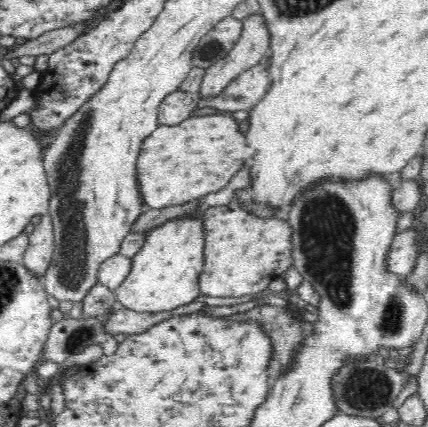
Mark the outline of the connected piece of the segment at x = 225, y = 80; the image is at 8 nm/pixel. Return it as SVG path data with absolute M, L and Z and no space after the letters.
M262 14L243 20L237 43L226 56L205 68L196 92L200 102L219 95L235 76L247 68L265 62L270 53L265 27Z

